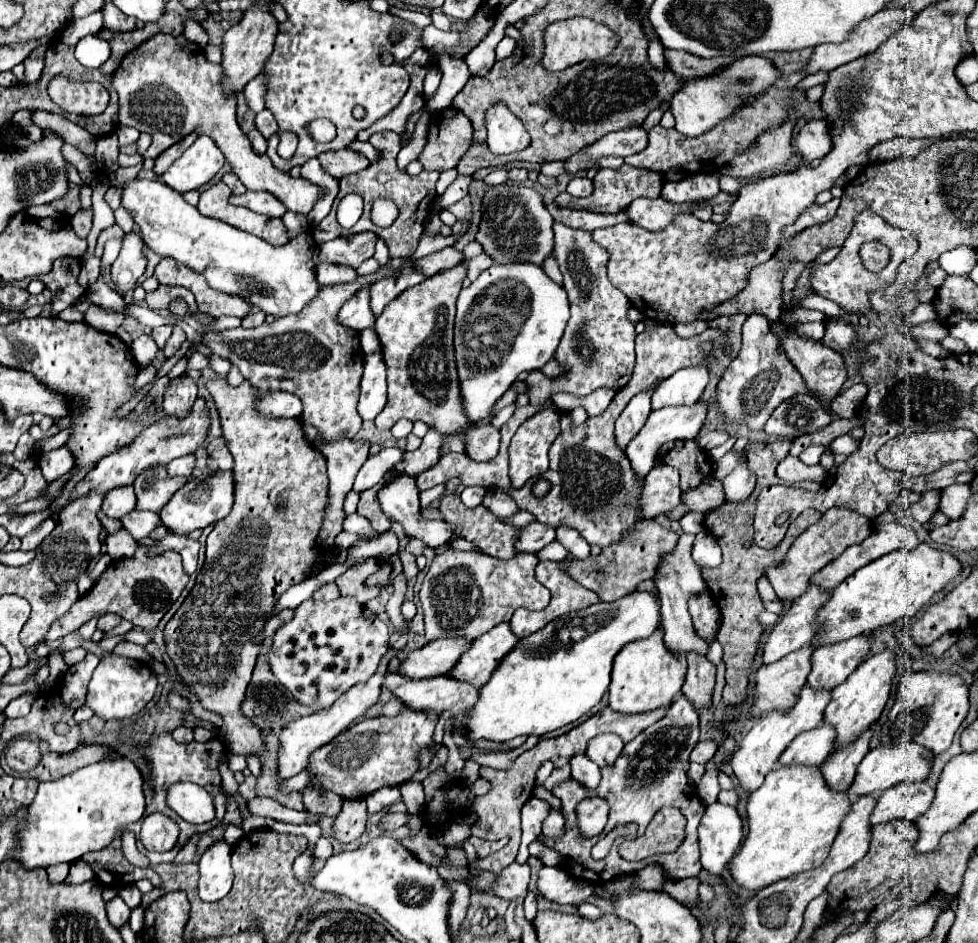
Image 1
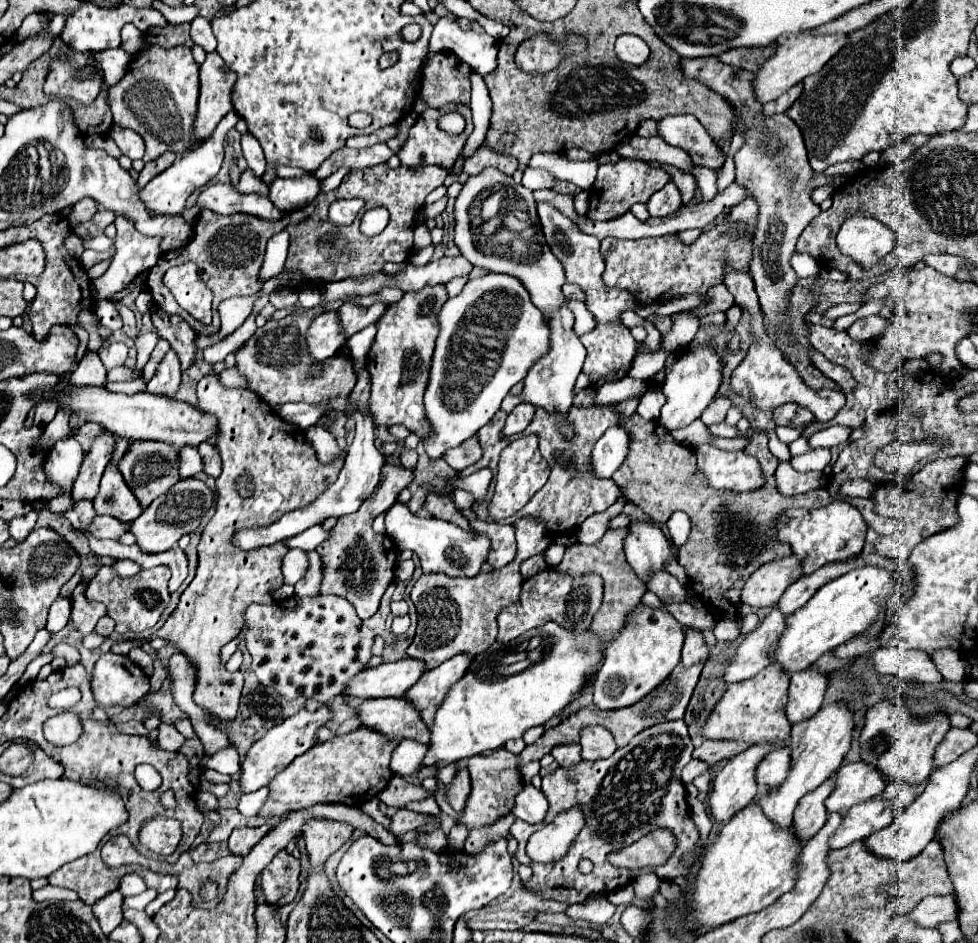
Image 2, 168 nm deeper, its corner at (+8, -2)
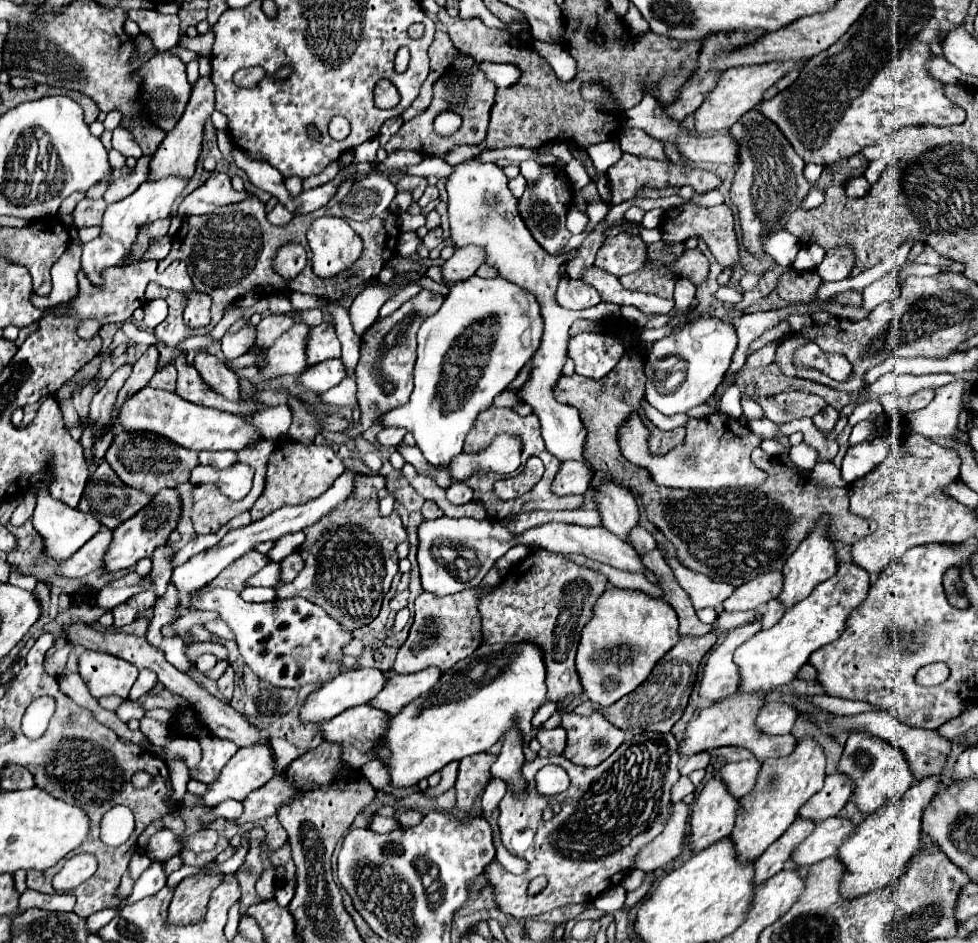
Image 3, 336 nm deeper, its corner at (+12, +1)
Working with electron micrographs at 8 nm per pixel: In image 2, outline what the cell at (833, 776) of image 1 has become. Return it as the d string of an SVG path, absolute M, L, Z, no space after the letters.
M832 774L824 784L820 784L816 790L808 792L796 806L794 810L794 834L798 834L802 840L808 840L810 836L814 836L828 818L824 800L832 794L834 790L834 776Z

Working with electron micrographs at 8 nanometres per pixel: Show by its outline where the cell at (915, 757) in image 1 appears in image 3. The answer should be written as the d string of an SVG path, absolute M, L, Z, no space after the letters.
M840 773L828 775L822 791L818 791L814 797L810 797L810 801L806 801L806 805L802 805L798 817L810 819L814 823L836 817L838 811L848 803L852 791L854 787L850 785L848 777L842 777Z

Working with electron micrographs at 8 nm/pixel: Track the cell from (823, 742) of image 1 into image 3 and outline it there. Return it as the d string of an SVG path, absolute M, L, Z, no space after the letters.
M748 759L740 763L726 763L718 771L718 779L724 783L726 791L734 797L742 797L754 787L756 773L758 773L760 761L758 759Z

